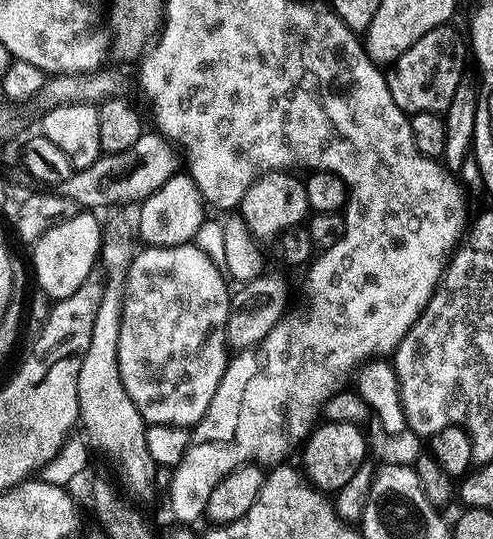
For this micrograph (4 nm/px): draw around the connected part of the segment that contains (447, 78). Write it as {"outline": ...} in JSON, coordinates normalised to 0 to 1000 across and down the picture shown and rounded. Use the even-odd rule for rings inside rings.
{"outline":[[[899,46],[876,52],[834,89],[801,111],[787,132],[795,187],[822,206],[826,215],[844,210],[884,210],[897,213],[907,206],[923,178],[925,161],[941,141],[949,109],[949,80],[913,52]]]}

